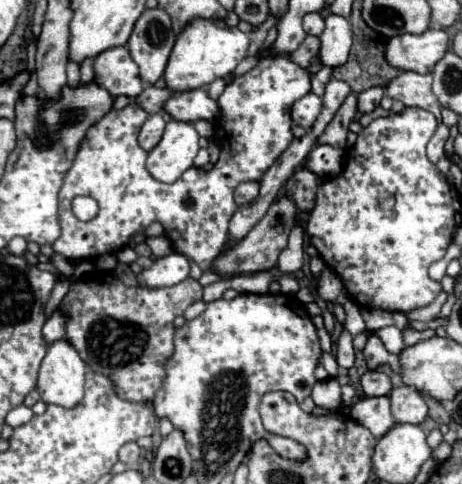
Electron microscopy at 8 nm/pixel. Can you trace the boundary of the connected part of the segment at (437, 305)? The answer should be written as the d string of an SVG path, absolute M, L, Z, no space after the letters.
M442 291L436 299L434 299L434 303L430 303L430 305L426 305L426 307L420 307L420 309L414 309L414 311L408 311L406 315L408 315L408 319L412 319L412 321L432 321L438 313L440 313L440 309L442 309L442 305L446 303L446 293Z

